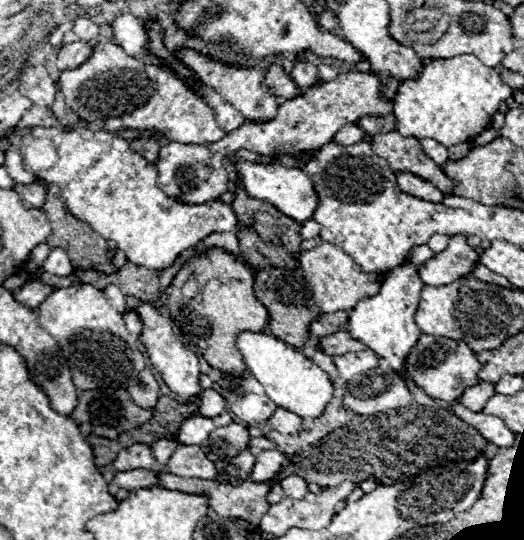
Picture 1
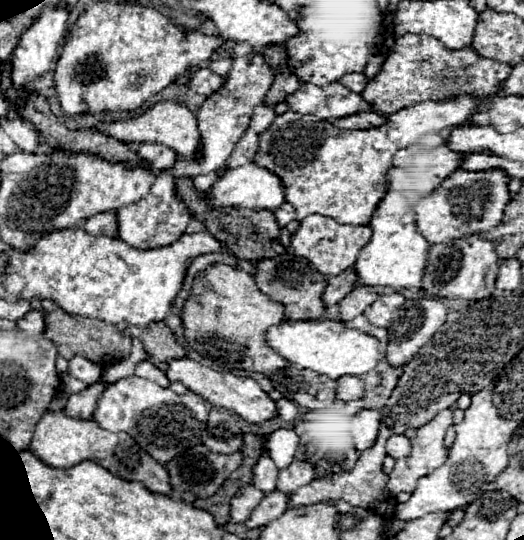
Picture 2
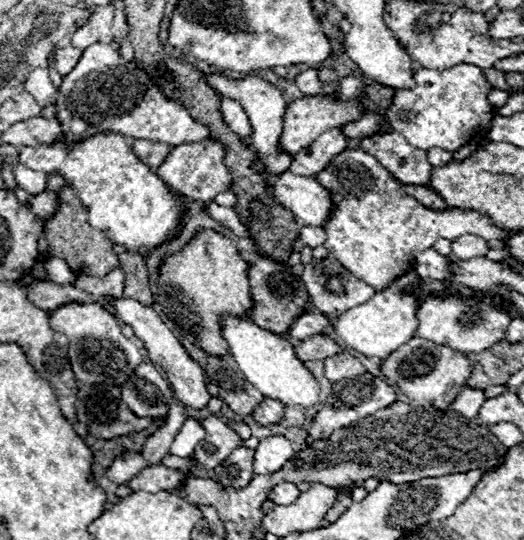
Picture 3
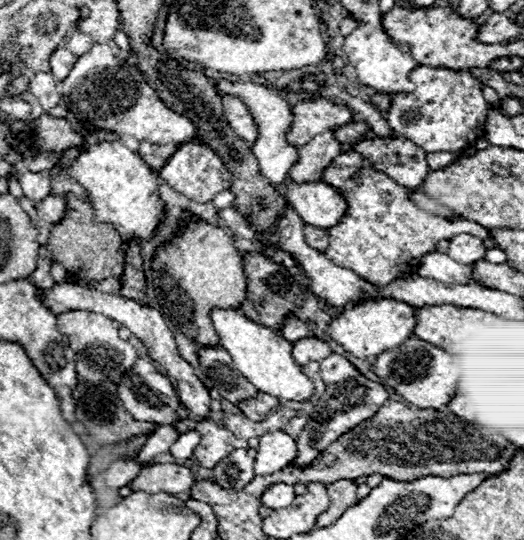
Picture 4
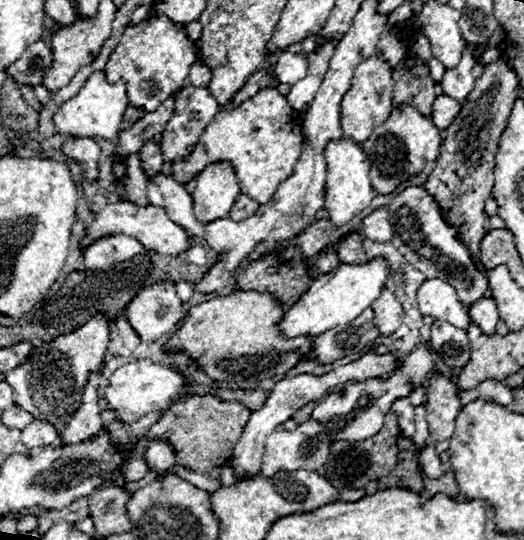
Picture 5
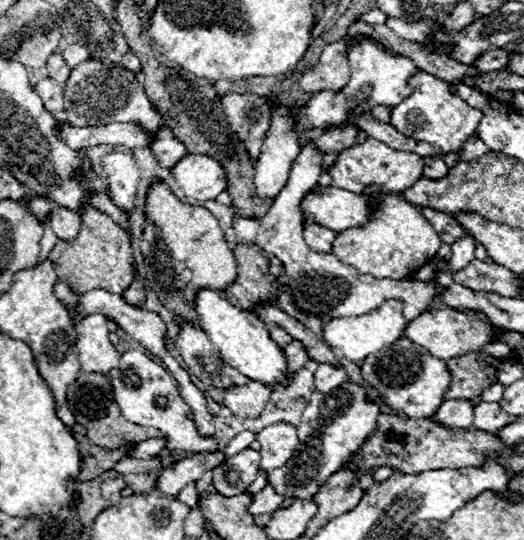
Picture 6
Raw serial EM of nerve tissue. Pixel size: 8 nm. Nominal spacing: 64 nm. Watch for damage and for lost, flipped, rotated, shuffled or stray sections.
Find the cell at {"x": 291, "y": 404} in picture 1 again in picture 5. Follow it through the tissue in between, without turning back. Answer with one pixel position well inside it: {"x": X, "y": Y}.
{"x": 335, "y": 299}

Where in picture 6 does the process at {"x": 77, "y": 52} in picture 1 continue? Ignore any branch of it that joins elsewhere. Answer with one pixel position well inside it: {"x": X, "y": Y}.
{"x": 57, "y": 70}

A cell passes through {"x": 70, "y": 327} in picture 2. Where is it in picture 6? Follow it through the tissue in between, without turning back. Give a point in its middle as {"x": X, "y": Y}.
{"x": 102, "y": 257}

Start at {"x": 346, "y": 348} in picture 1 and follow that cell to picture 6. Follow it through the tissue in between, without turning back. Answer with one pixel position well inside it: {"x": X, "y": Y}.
{"x": 298, "y": 357}

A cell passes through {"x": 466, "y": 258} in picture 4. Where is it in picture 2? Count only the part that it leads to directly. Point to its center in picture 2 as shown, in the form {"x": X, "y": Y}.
{"x": 431, "y": 141}

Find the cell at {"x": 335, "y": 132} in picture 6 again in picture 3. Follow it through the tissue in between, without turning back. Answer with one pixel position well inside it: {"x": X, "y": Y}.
{"x": 371, "y": 122}

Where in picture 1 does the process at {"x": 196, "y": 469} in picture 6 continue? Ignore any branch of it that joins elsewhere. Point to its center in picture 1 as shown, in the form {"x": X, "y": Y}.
{"x": 141, "y": 479}

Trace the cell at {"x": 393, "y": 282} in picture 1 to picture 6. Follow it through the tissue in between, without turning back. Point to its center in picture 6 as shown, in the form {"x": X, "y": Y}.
{"x": 356, "y": 337}

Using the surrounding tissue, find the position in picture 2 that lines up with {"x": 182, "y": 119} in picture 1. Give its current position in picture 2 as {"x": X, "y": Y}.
{"x": 117, "y": 180}

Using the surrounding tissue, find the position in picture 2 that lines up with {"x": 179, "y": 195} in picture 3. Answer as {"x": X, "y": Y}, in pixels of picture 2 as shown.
{"x": 152, "y": 247}

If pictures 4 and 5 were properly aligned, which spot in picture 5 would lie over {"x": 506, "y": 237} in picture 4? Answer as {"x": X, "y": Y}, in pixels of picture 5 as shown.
{"x": 289, "y": 25}

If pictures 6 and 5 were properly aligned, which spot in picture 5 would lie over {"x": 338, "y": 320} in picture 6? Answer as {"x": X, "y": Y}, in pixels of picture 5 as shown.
{"x": 329, "y": 208}

